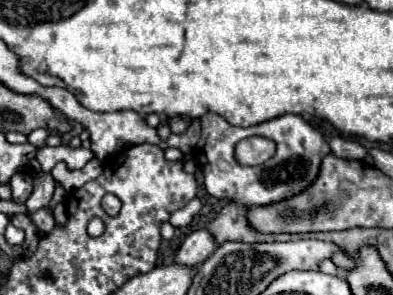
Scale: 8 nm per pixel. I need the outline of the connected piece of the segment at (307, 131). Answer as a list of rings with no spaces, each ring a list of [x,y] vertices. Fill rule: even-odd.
[[[212,112],[204,114],[200,122],[202,138],[196,146],[194,158],[204,174],[204,186],[208,194],[218,200],[236,200],[242,204],[264,206],[268,202],[288,198],[288,194],[298,194],[300,190],[304,190],[304,186],[308,186],[308,182],[312,182],[312,178],[316,178],[320,160],[330,152],[324,134],[298,114],[284,114],[248,128],[236,128],[222,116]],[[248,136],[264,136],[276,142],[276,154],[260,168],[244,168],[234,160],[236,142]]]

